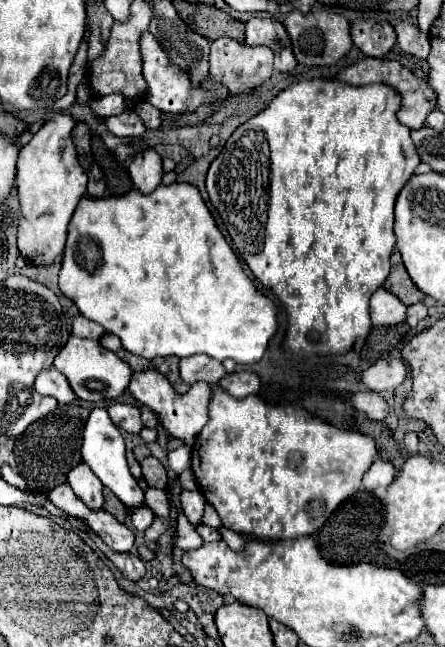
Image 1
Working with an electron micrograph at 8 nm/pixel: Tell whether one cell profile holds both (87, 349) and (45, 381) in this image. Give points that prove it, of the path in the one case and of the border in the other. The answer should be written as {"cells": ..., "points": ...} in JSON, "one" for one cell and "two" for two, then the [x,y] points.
{"cells":"two","points":[[53,367],[56,367],[62,374],[64,374],[65,379],[68,379],[69,387],[72,387],[74,394],[76,394],[77,396],[77,399]]}

